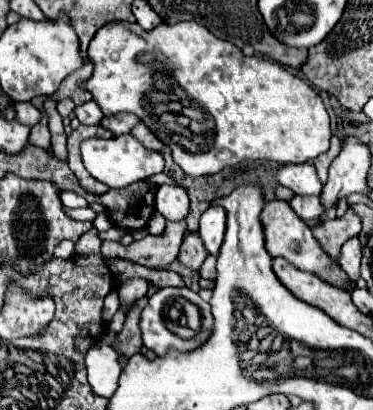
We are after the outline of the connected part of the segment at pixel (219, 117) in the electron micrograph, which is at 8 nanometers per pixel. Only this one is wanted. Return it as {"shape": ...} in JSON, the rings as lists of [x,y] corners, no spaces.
{"shape":[[[109,24],[95,34],[87,56],[93,62],[93,72],[83,88],[91,92],[103,114],[137,114],[141,122],[171,148],[173,160],[191,178],[217,174],[225,166],[235,166],[243,160],[305,164],[329,150],[329,114],[323,100],[305,80],[277,62],[259,56],[243,56],[241,50],[215,38],[201,24],[159,24],[149,32],[139,24]]]}

